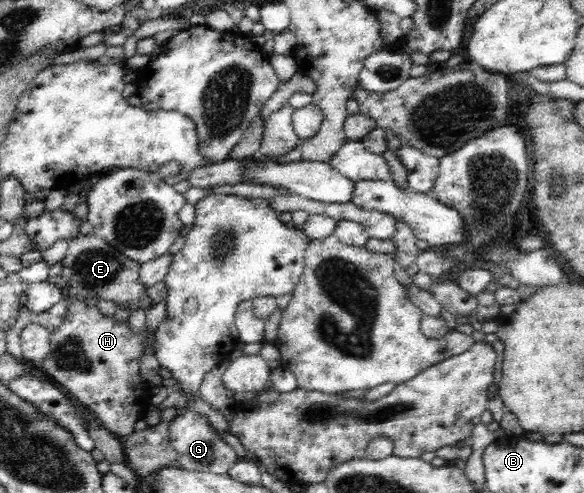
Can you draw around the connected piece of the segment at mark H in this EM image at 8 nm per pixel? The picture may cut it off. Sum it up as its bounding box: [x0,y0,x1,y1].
[40,302,153,438]

